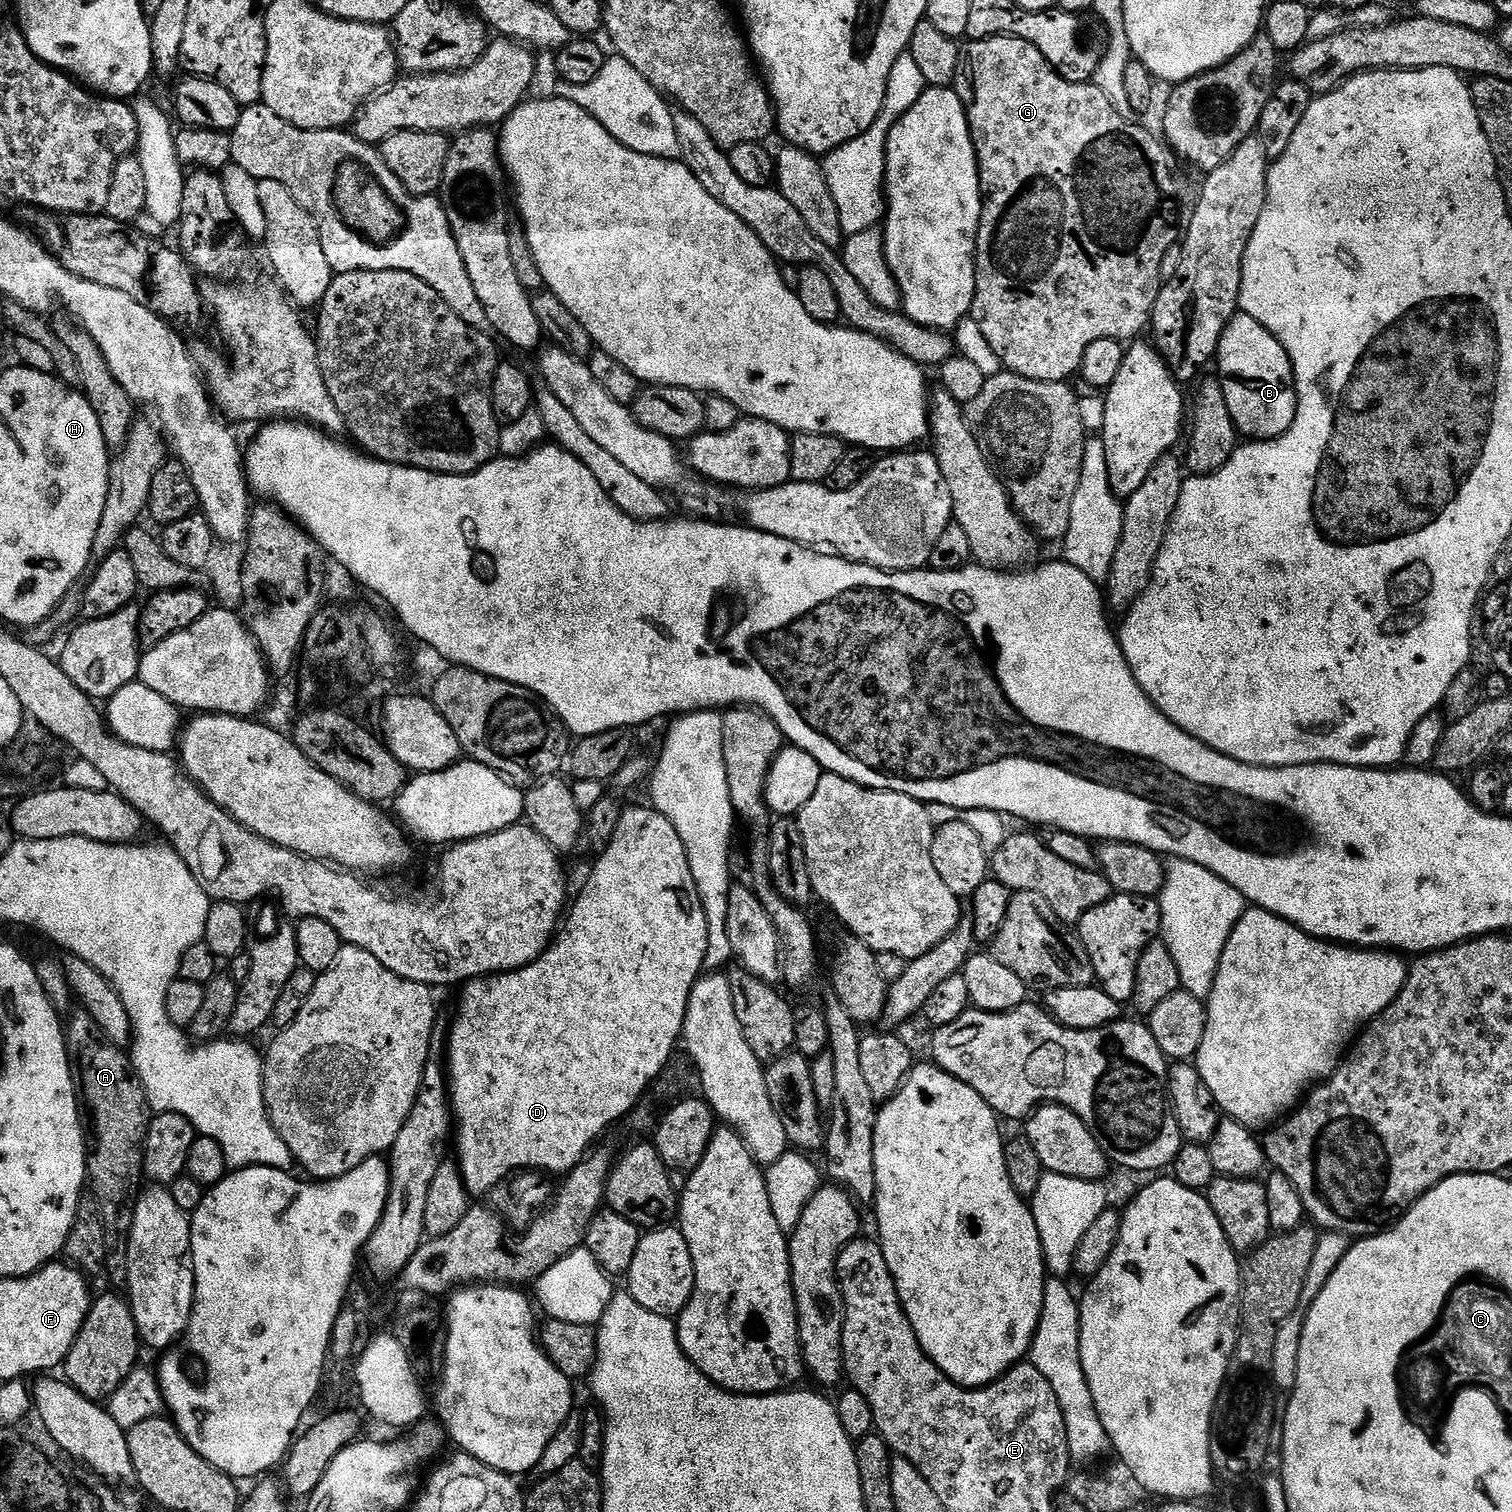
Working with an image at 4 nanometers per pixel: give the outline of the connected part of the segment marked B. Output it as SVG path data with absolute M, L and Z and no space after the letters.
M1237 311L1236 315L1230 318L1222 334L1215 363L1220 364L1218 375L1222 382L1222 391L1226 393L1226 406L1230 406L1230 418L1234 418L1236 429L1241 437L1251 438L1256 442L1274 440L1286 434L1286 430L1290 430L1290 426L1296 420L1296 379L1292 373L1292 363L1282 342L1278 342L1278 338L1270 334L1266 326L1254 322L1250 314Z

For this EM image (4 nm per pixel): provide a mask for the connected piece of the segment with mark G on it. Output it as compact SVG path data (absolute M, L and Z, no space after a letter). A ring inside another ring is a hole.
M995 36L989 40L968 40L960 49L960 69L956 75L954 87L960 96L962 106L966 110L966 118L968 119L970 134L972 135L974 150L976 151L976 164L980 168L980 194L984 197L984 205L982 206L982 214L980 215L980 229L976 235L976 289L974 290L974 302L972 303L970 319L978 322L978 327L982 329L982 334L986 337L986 342L990 342L990 350L994 350L994 354L998 354L1001 365L1007 371L1014 373L1016 376L1030 378L1038 382L1071 381L1073 379L1071 376L1075 377L1079 373L1082 366L1082 354L1086 354L1086 346L1091 346L1093 342L1098 342L1098 338L1132 342L1139 337L1136 335L1143 328L1145 331L1149 327L1152 311L1154 310L1154 302L1158 298L1162 287L1160 278L1162 274L1162 258L1166 258L1166 250L1170 250L1170 246L1177 244L1182 236L1182 216L1180 220L1180 208L1176 205L1176 180L1172 177L1171 166L1168 165L1169 153L1159 139L1156 141L1146 129L1139 128L1136 124L1131 124L1133 121L1129 117L1120 114L1115 109L1110 98L1099 89L1096 83L1079 84L1078 82L1066 82L1066 78L1059 76L1048 65L1046 58L1042 58L1042 54L1033 44L1017 36Z

